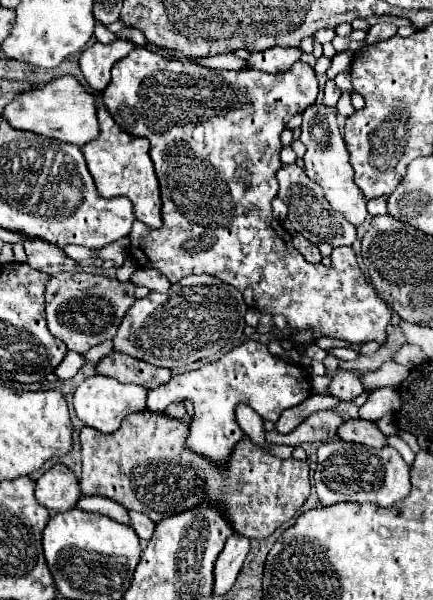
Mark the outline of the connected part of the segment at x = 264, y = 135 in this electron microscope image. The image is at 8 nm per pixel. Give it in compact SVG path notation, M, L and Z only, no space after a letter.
M134 48L128 56L124 56L124 60L118 60L112 66L112 80L108 84L108 88L102 92L104 102L112 114L112 118L116 120L116 124L126 130L128 134L134 136L146 136L150 140L150 158L154 162L156 168L156 176L160 182L160 194L162 194L162 228L158 230L150 230L150 226L136 222L132 226L130 232L130 256L134 256L138 260L140 266L144 268L158 268L172 284L182 280L188 274L210 274L210 276L218 276L220 280L224 280L226 284L238 288L244 296L244 300L250 300L250 308L256 308L262 314L284 314L290 328L298 330L298 334L294 334L294 340L300 344L308 344L312 342L314 336L330 336L330 338L340 338L346 340L350 344L364 344L370 340L376 342L386 342L386 326L390 324L390 310L386 308L386 304L376 296L374 288L364 280L356 258L354 258L354 250L350 246L342 246L342 248L334 248L332 250L332 266L326 268L324 264L310 264L304 260L304 256L294 248L292 244L292 236L288 234L288 230L284 230L282 222L278 222L272 216L272 200L278 194L278 182L276 182L276 168L280 168L280 150L282 150L282 142L280 142L280 134L286 128L288 120L298 114L304 112L308 108L308 104L312 104L318 96L318 80L314 74L314 68L308 66L306 62L298 60L296 64L292 64L292 68L284 74L266 74L266 72L256 72L256 70L210 70L204 66L198 66L194 62L188 60L168 60L160 54L154 54L146 48Z

